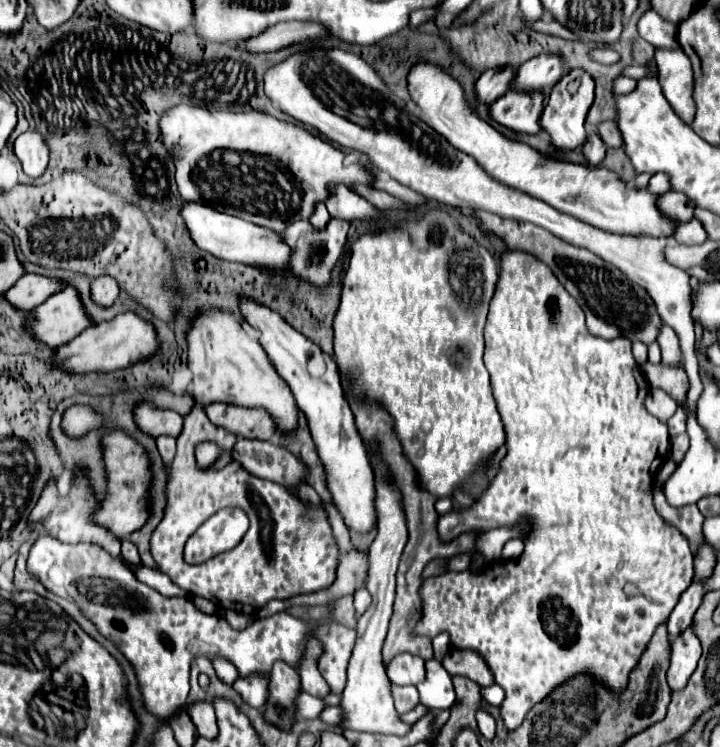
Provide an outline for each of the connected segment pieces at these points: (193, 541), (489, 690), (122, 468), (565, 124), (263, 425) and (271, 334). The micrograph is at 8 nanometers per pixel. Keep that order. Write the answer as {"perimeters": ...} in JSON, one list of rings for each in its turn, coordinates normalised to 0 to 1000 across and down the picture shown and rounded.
{"perimeters":[[[[313,680],[275,705],[261,722],[256,748],[261,754],[283,754],[292,746],[325,735],[346,707],[342,687],[332,680]]],[[[683,917],[683,920],[672,920],[672,936],[683,944],[694,944],[697,941],[697,933],[700,933],[700,925],[694,928],[694,920],[692,917]]],[[[161,577],[150,580],[139,588],[139,598],[144,604],[144,631],[147,631],[147,655],[150,663],[139,671],[139,679],[131,684],[128,697],[136,705],[150,708],[158,719],[172,722],[175,716],[194,711],[206,695],[206,652],[211,647],[211,628],[206,604],[178,580]]],[[[794,92],[794,95],[789,95],[767,116],[750,165],[764,178],[769,197],[800,199],[800,197],[806,197],[811,191],[811,186],[814,186],[811,162],[814,162],[814,154],[817,154],[817,146],[819,146],[822,135],[825,135],[825,106],[811,92]]],[[[292,539],[283,545],[289,561],[333,585],[372,590],[383,580],[383,566],[369,548],[344,548],[317,539]]],[[[333,398],[333,419],[339,432],[361,443],[361,462],[383,491],[386,502],[406,521],[411,542],[428,561],[442,606],[450,625],[456,628],[456,655],[478,692],[481,705],[492,711],[514,711],[522,700],[522,681],[517,679],[519,633],[511,620],[503,585],[492,569],[492,556],[478,534],[467,483],[369,408],[361,408],[344,398]]]]}

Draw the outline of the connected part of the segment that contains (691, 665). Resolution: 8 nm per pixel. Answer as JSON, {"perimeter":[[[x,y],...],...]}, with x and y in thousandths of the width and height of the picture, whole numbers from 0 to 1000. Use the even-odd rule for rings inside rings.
{"perimeter":[[[958,837],[950,847],[942,850],[939,861],[933,861],[933,885],[928,896],[928,917],[933,925],[944,925],[944,920],[956,914],[956,906],[964,901],[972,877],[975,869],[969,866],[969,855]]]}

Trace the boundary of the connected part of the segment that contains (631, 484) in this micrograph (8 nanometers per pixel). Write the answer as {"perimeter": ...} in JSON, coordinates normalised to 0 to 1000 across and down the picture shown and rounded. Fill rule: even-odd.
{"perimeter":[[[703,333],[694,341],[694,373],[689,379],[686,398],[681,403],[681,419],[672,440],[672,454],[675,454],[675,473],[672,473],[672,486],[675,494],[681,497],[683,507],[683,521],[686,531],[692,539],[692,550],[700,564],[703,574],[703,593],[706,593],[706,609],[700,612],[694,636],[686,641],[681,655],[658,673],[656,681],[647,684],[625,684],[608,695],[608,714],[614,727],[625,727],[636,716],[656,711],[656,708],[689,708],[700,703],[717,700],[722,689],[733,689],[739,695],[739,703],[744,711],[739,711],[739,722],[728,730],[728,740],[719,748],[711,751],[694,751],[694,754],[675,754],[675,762],[669,762],[664,770],[653,764],[622,764],[619,770],[592,775],[586,783],[586,829],[578,837],[578,850],[594,850],[603,853],[614,845],[622,845],[628,858],[628,866],[636,869],[658,869],[664,871],[678,893],[686,898],[689,914],[700,920],[703,936],[694,946],[697,963],[706,976],[722,973],[728,965],[728,957],[772,920],[772,914],[789,909],[789,904],[797,904],[800,898],[828,898],[844,920],[867,920],[872,914],[872,898],[883,890],[883,882],[889,882],[894,866],[900,863],[900,855],[911,845],[917,834],[922,834],[942,807],[944,797],[953,791],[956,780],[961,780],[964,772],[964,754],[961,754],[961,740],[956,732],[956,724],[950,716],[942,716],[936,705],[928,705],[917,689],[911,689],[908,673],[906,673],[906,649],[908,649],[908,633],[914,631],[917,620],[922,620],[922,612],[928,612],[928,574],[925,566],[917,566],[911,558],[900,556],[894,545],[894,534],[900,529],[900,510],[894,507],[889,491],[883,489],[878,478],[878,459],[872,454],[836,454],[825,451],[814,440],[811,430],[811,416],[806,408],[789,395],[789,390],[781,384],[781,379],[767,368],[764,357],[744,347],[736,339],[728,339],[722,333]],[[917,590],[925,590],[925,601],[917,601]]]}

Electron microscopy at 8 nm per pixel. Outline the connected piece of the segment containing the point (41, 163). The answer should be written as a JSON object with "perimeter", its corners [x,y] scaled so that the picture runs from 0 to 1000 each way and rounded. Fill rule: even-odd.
{"perimeter":[[[36,175],[19,189],[19,205],[31,221],[31,229],[50,240],[64,229],[67,221],[67,197],[61,183],[50,181],[50,175]]]}

